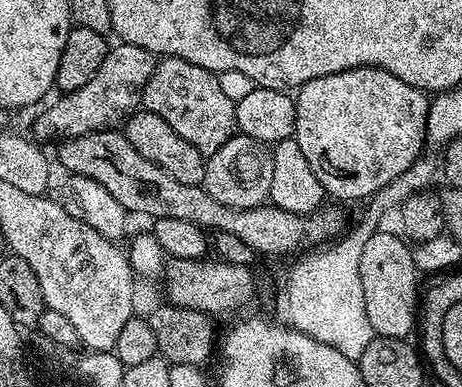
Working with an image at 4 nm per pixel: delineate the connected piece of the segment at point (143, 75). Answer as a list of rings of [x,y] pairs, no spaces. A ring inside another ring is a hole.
[[[118,42],[110,46],[103,65],[99,65],[99,73],[95,73],[95,77],[91,77],[91,81],[87,81],[83,89],[57,97],[61,99],[55,100],[38,117],[32,134],[38,140],[64,141],[92,131],[120,128],[125,120],[141,107],[141,94],[147,81],[151,81],[151,73],[157,68],[157,65],[158,60],[153,54],[139,45]]]

